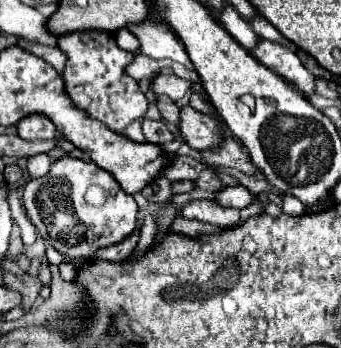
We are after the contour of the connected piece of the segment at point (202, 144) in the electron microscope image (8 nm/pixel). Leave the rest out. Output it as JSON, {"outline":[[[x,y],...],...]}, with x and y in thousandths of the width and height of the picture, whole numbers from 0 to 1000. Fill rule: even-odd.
{"outline":[[[557,305],[528,310],[522,379],[534,402],[569,431],[610,431],[651,408],[639,351],[622,333],[592,328]]]}

